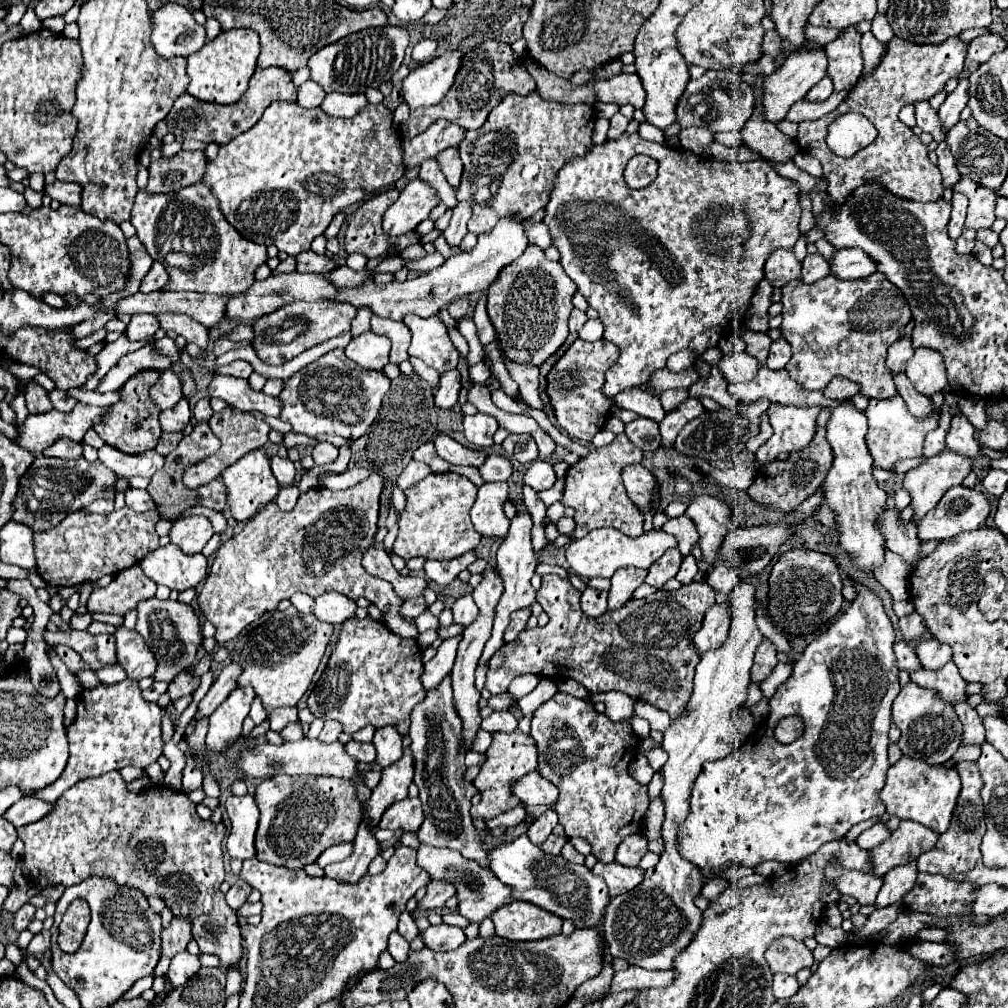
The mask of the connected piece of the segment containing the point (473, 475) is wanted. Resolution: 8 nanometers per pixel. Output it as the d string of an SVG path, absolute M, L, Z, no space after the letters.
M451 465L449 472L459 473L460 475L467 477L470 481L477 485L477 487L480 487L484 483L478 469L474 467Z

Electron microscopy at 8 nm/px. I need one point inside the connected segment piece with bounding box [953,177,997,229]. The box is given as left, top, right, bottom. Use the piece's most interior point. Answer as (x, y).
(981, 199)

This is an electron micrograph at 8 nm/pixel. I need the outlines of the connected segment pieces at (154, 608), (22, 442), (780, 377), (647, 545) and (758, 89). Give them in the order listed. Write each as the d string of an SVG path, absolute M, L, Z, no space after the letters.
M149 597L137 603L137 625L135 631L145 639L147 647L153 651L153 655L159 661L157 673L153 675L157 681L167 681L171 683L171 679L183 671L189 669L195 663L195 655L197 649L203 641L201 635L201 627L199 627L199 619L193 611L191 605L179 603L179 601L171 601L171 599L157 599L157 597Z
M77 403L71 413L59 413L55 409L47 413L29 415L21 425L17 425L19 433L15 445L21 449L39 455L47 449L57 437L69 437L73 441L81 441L93 423L101 421L107 407L91 407Z
M765 365L759 367L759 373L753 381L749 383L733 383L729 385L729 391L741 401L741 403L755 403L759 399L767 399L771 403L781 403L781 405L803 405L803 407L835 407L851 402L859 411L864 412L869 398L863 395L855 395L853 398L839 401L823 397L823 393L809 393L797 385L785 369L781 371L771 371Z
M593 529L589 535L583 539L575 539L567 545L567 561L571 567L571 573L581 577L581 579L593 579L593 577L607 577L611 579L613 573L621 567L639 567L639 569L649 569L667 549L677 547L677 541L673 535L665 531L649 531L643 533L641 537L627 537L625 533L617 529Z
M763 73L755 75L755 81L753 81L755 111L749 117L749 121L745 123L743 139L745 139L745 145L749 149L757 151L765 159L771 159L771 161L789 161L797 153L797 143L793 139L789 139L787 135L783 135L777 129L775 123L767 121L763 117L763 103L761 103L761 99L763 99L765 79L767 79L767 75L763 75Z

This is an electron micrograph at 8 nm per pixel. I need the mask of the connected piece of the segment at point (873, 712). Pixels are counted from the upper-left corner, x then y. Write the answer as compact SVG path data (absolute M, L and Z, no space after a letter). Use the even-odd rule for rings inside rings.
M857 583L857 593L859 595L853 599L851 607L833 621L833 625L827 629L827 633L821 635L819 639L811 641L807 645L807 649L799 655L791 677L783 685L779 685L779 689L771 697L771 701L769 701L771 713L765 719L765 723L761 723L757 727L757 731L753 735L749 735L749 739L745 741L745 745L741 749L729 753L723 759L707 761L703 765L703 771L699 773L699 777L697 777L697 781L693 785L693 791L691 791L691 813L683 823L683 831L679 833L679 853L683 853L683 857L689 859L699 869L717 869L717 867L725 867L729 863L739 863L743 867L755 867L755 865L759 865L763 861L771 861L771 859L773 861L795 863L795 861L805 859L807 855L815 853L823 843L833 841L837 837L843 837L855 823L871 819L871 817L881 817L885 813L885 805L881 805L879 791L885 785L885 773L889 769L889 761L887 761L889 737L887 737L887 731L889 731L889 723L891 723L891 703L893 703L893 699L897 697L897 693L901 689L899 671L897 671L895 657L893 657L895 631L893 631L893 625L891 625L885 609L881 605L881 599L877 595L873 595L867 587L859 585L859 583ZM787 715L801 715L803 723L805 723L805 733L797 741L793 741L789 745L783 745L783 743L779 743L775 739L773 729L775 729L777 721L781 717L787 717Z

